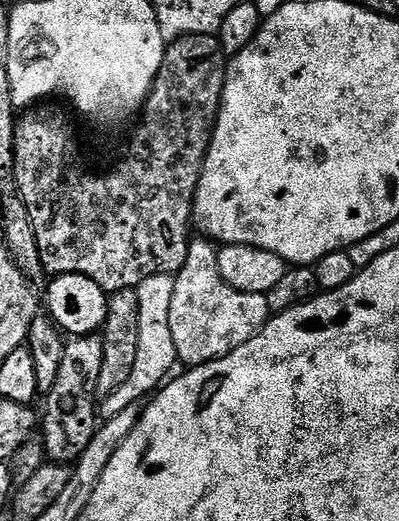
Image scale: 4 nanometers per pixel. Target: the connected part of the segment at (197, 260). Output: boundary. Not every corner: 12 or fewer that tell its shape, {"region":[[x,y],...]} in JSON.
{"region":[[188,244],[170,334],[188,367],[229,355],[270,318],[267,295],[222,281],[217,248]]}

